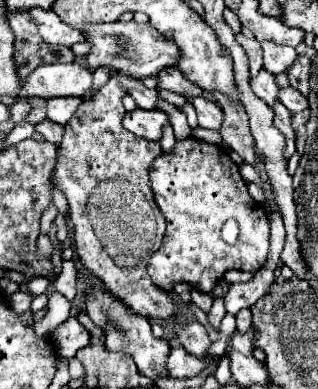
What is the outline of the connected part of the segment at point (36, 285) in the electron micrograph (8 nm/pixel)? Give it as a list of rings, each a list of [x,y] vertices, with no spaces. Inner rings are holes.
[[[20,274],[20,278],[18,278],[18,284],[24,284],[24,286],[28,288],[28,292],[34,294],[34,296],[36,296],[36,294],[44,294],[44,290],[48,288],[48,280],[46,280],[46,278],[32,278],[30,282],[26,282],[22,274]]]

